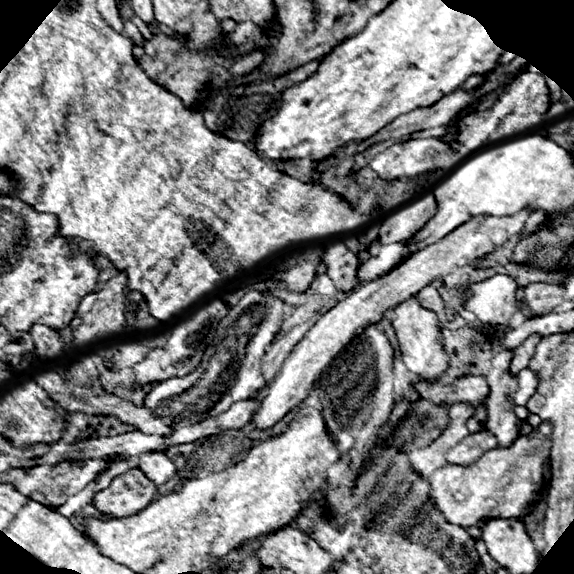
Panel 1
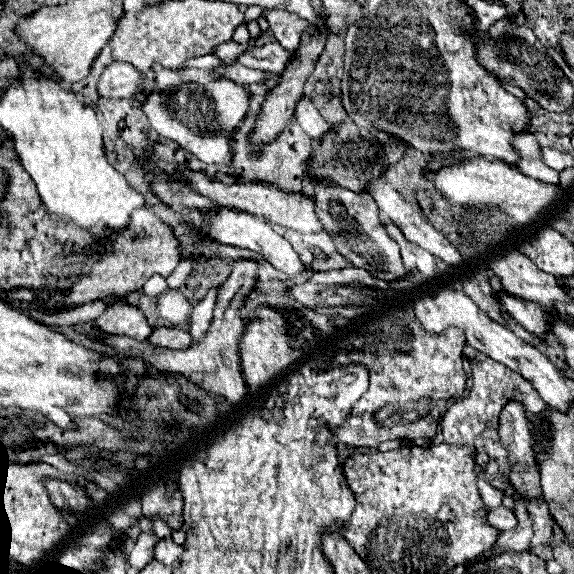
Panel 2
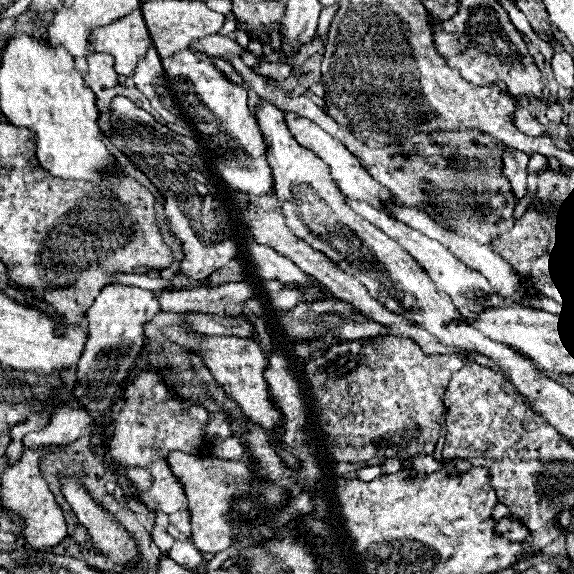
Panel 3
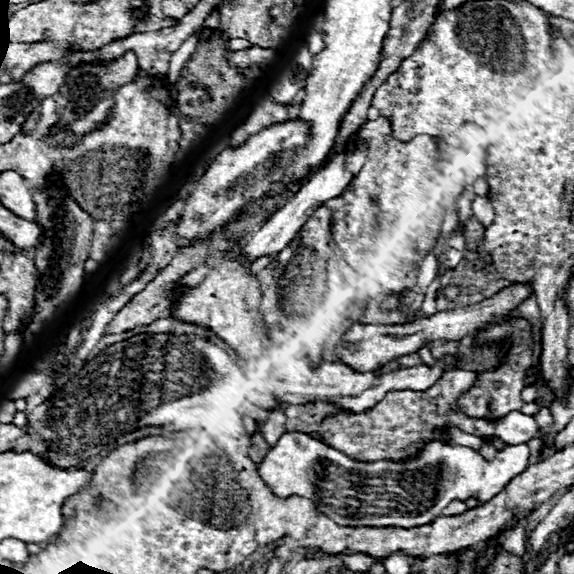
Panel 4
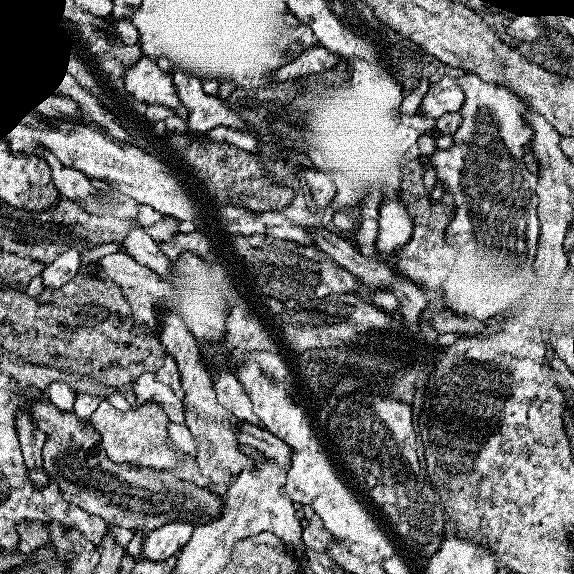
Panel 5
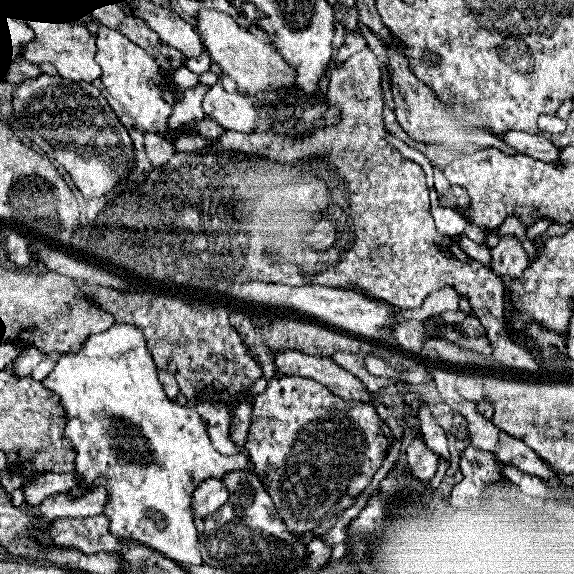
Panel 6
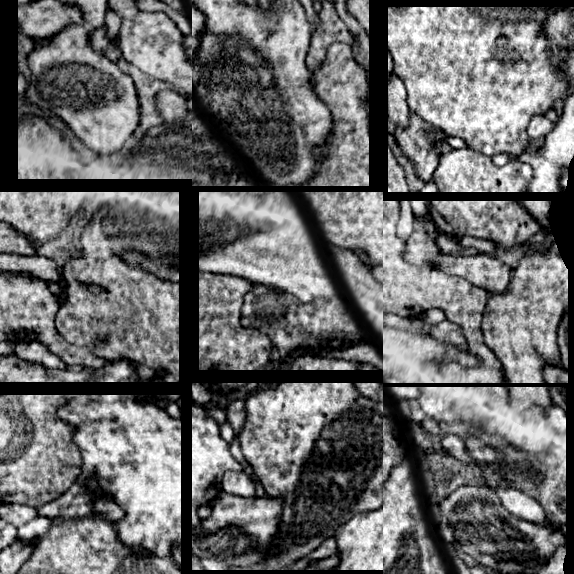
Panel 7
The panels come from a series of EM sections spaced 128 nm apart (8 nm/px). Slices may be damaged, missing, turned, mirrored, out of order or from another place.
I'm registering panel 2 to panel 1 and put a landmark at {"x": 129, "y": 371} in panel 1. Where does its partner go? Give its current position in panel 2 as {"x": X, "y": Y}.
{"x": 447, "y": 319}

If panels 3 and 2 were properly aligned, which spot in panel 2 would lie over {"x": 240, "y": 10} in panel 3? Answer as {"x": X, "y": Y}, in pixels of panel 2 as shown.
{"x": 252, "y": 14}

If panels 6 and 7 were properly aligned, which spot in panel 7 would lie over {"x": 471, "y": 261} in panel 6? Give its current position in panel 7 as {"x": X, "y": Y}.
{"x": 452, "y": 262}

